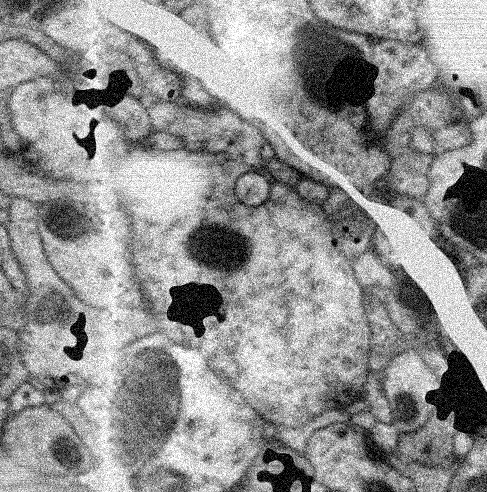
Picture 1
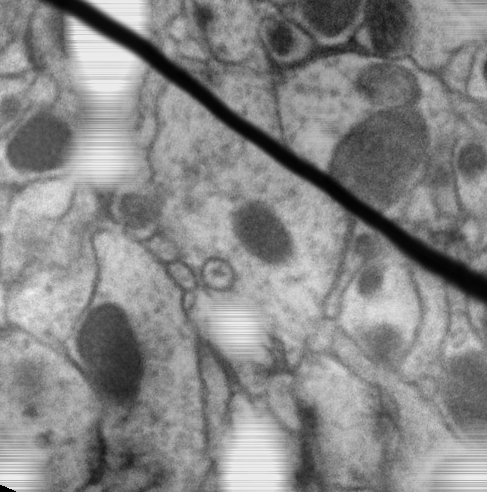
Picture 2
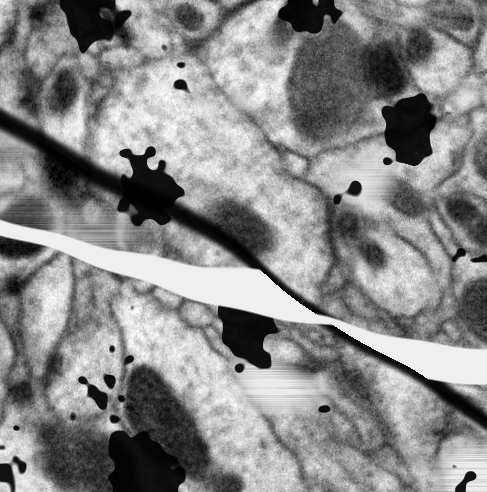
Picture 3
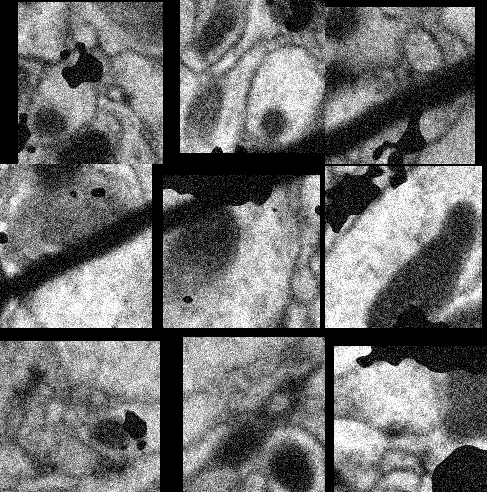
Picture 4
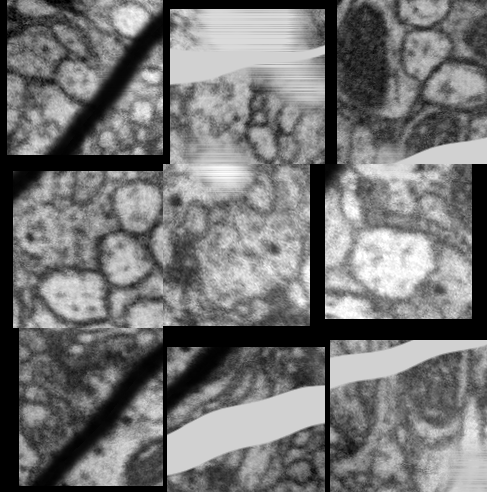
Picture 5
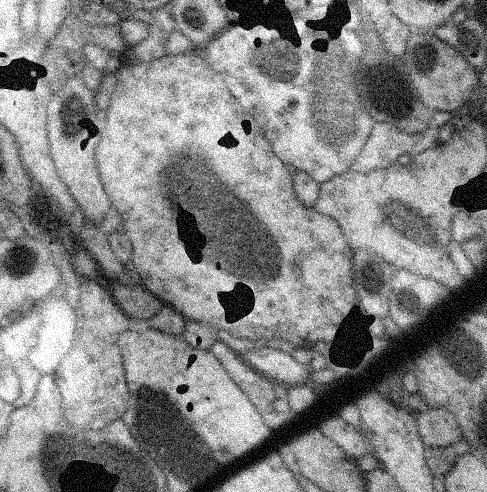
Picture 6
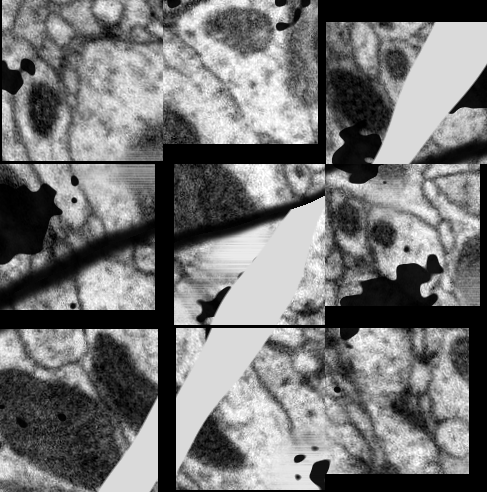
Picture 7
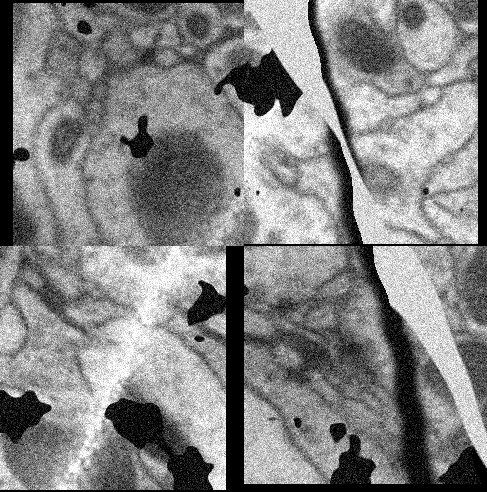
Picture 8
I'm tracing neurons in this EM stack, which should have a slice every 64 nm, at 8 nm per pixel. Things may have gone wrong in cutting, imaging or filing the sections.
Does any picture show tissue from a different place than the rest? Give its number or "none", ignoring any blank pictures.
5

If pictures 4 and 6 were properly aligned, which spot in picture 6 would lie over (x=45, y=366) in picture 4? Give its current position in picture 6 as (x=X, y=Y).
(x=144, y=55)

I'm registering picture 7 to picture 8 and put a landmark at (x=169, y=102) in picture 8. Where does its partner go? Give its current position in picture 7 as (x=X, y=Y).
(x=146, y=81)

